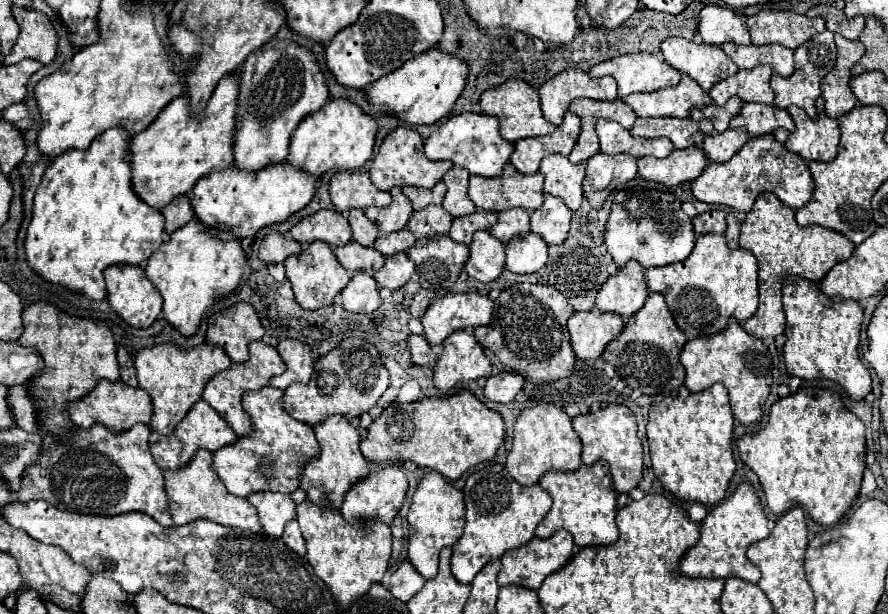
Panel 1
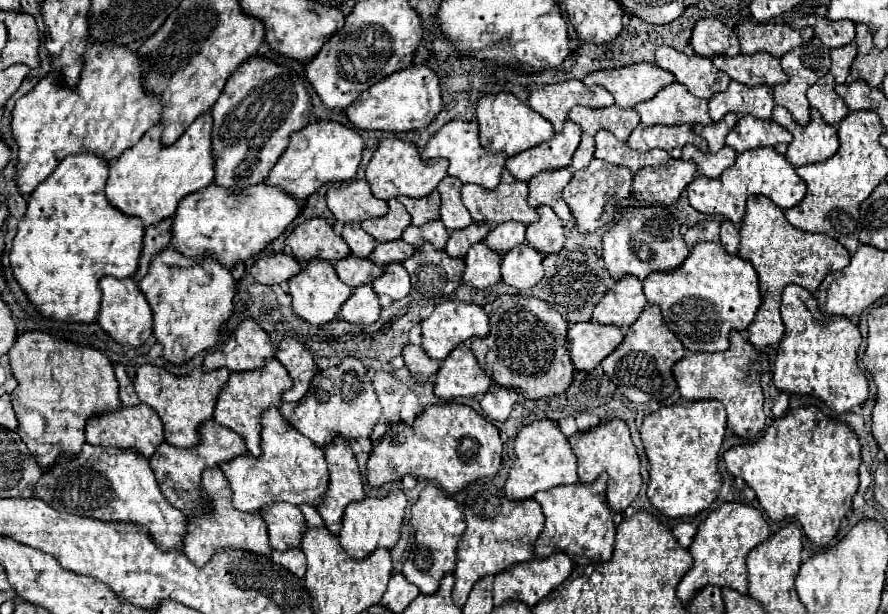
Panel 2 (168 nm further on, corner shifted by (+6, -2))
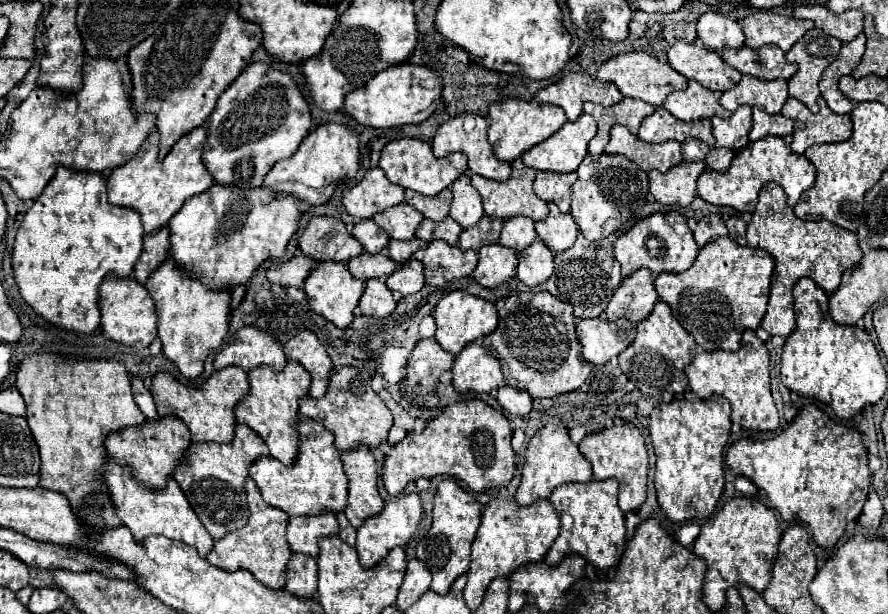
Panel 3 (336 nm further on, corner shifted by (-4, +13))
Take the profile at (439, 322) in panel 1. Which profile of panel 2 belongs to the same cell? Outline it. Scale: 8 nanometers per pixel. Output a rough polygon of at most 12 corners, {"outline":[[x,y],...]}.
{"outline":[[446,300],[422,320],[422,348],[444,360],[488,334],[482,306]]}

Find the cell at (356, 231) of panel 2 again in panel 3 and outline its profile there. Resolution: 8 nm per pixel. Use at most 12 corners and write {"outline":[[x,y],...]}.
{"outline":[[372,219],[352,227],[366,253],[386,249],[390,237]]}

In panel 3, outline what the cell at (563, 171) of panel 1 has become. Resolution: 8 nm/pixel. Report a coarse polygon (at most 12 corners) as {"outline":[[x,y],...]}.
{"outline":[[538,171],[534,193],[570,211],[570,185],[578,173]]}

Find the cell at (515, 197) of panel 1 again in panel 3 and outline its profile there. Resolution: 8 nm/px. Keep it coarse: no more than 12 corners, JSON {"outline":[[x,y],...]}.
{"outline":[[512,161],[508,181],[470,175],[488,215],[538,221],[546,201],[532,189],[536,171]]}

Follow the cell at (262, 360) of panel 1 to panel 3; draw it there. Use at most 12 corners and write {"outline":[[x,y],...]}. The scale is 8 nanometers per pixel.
{"outline":[[290,359],[282,371],[248,371],[236,421],[254,429],[270,455],[298,453],[298,397],[310,373]]}

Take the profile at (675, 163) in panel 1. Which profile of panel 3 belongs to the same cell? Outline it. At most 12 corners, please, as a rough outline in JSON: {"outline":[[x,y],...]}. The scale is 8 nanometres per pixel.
{"outline":[[702,161],[648,173],[650,191],[662,205],[688,207],[696,197]]}

